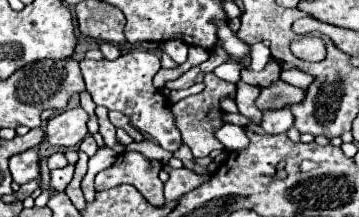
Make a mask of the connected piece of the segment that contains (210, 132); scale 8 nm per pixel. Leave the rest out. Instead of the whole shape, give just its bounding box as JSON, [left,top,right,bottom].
[172,73,236,157]

